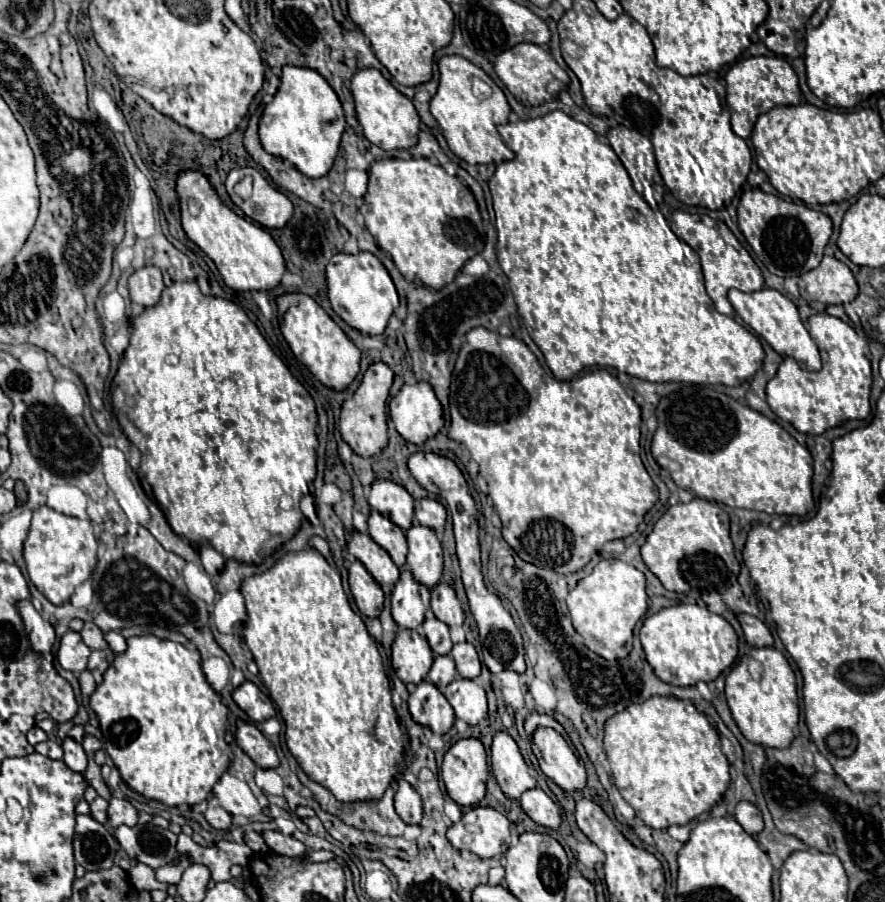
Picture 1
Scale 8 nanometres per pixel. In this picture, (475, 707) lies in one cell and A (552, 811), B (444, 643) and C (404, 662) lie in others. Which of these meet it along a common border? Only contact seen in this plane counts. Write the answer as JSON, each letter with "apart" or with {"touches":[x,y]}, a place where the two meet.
{"A":"apart","B":"apart","C":"apart"}

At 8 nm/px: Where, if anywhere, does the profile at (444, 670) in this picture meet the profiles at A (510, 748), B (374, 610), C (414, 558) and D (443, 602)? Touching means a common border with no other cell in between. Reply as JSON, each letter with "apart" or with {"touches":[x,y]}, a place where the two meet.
{"A":"apart","B":"apart","C":"apart","D":"apart"}

